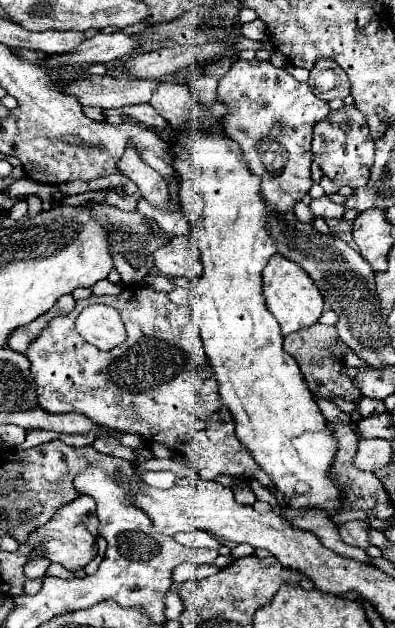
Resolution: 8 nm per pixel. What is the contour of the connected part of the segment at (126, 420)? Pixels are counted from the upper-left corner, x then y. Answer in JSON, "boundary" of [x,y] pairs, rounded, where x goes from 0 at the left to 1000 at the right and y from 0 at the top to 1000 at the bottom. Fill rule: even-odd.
{"boundary":[[[342,452],[342,455],[316,455],[316,462],[301,471],[266,471],[266,475],[230,471],[220,478],[200,478],[185,497],[134,506],[119,516],[119,522],[78,548],[68,567],[78,576],[84,605],[99,615],[94,631],[109,653],[129,659],[170,659],[170,656],[215,659],[241,675],[301,682],[316,688],[342,688],[365,702],[397,701],[423,713],[468,723],[494,739],[514,764],[544,764],[554,755],[580,755],[610,764],[646,761],[696,787],[696,777],[686,777],[686,758],[676,758],[676,752],[666,752],[656,739],[635,732],[625,713],[615,713],[615,707],[605,707],[600,697],[580,697],[595,688],[595,672],[585,656],[559,653],[565,643],[554,637],[549,605],[519,567],[504,522],[484,513],[478,490],[443,487],[418,465],[392,465],[372,455]],[[266,478],[276,478],[276,487],[286,487],[296,497],[316,497],[322,506],[322,541],[306,551],[271,561],[246,557],[225,545],[215,545],[190,525],[190,506],[200,503],[200,497],[230,481],[266,481]]]}

